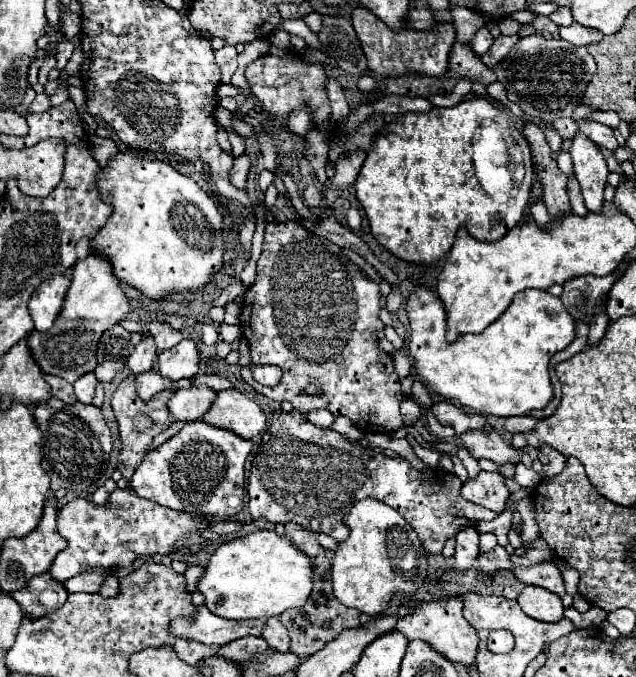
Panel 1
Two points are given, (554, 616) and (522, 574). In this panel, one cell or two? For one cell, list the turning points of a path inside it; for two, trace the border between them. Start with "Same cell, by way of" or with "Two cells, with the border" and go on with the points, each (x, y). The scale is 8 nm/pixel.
Two cells, with the border (522, 585), (541, 586), (542, 588), (545, 588), (546, 590), (553, 592), (554, 594), (556, 594), (556, 596), (559, 596), (562, 599)

